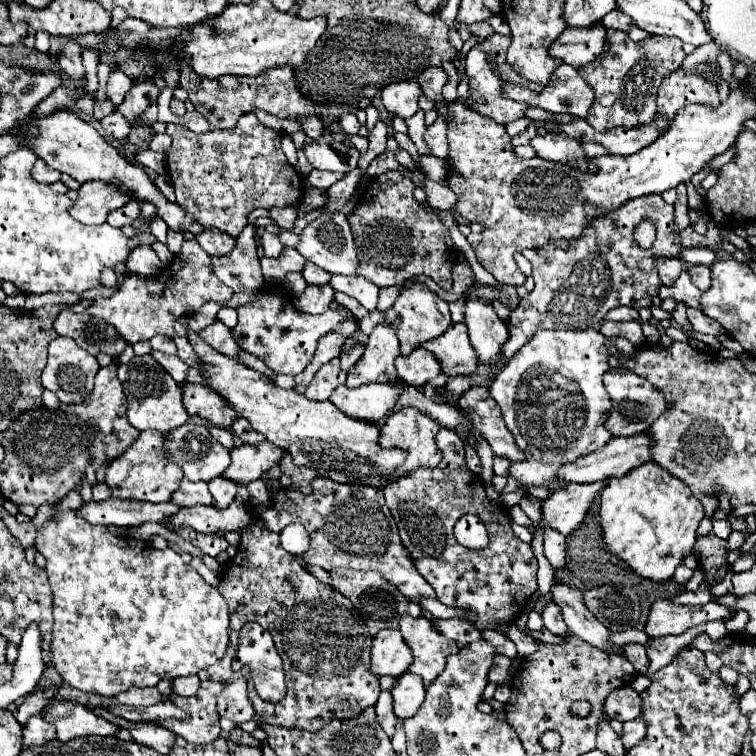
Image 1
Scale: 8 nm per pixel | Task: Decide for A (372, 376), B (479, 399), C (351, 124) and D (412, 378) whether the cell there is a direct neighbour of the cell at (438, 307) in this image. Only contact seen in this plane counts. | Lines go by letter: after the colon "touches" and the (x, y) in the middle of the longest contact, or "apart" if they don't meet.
A: touches (392, 330)
B: apart
C: apart
D: touches (409, 353)

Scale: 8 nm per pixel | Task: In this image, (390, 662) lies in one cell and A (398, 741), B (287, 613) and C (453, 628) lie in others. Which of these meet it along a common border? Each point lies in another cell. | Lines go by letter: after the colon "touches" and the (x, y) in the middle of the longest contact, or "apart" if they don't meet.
A: apart
B: touches (370, 660)
C: apart

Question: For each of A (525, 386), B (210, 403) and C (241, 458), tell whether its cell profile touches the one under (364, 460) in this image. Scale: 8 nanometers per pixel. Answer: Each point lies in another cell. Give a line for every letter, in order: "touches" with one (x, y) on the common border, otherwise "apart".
A: apart
B: touches (222, 398)
C: touches (276, 445)

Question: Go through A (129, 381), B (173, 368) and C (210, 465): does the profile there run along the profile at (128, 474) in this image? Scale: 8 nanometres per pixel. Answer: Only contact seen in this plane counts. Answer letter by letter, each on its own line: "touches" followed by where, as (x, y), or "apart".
A: touches (154, 429)
B: apart
C: touches (171, 459)

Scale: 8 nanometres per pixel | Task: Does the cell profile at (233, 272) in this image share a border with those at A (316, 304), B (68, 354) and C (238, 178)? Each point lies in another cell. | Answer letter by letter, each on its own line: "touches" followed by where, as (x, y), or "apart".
A: apart
B: apart
C: touches (241, 231)

